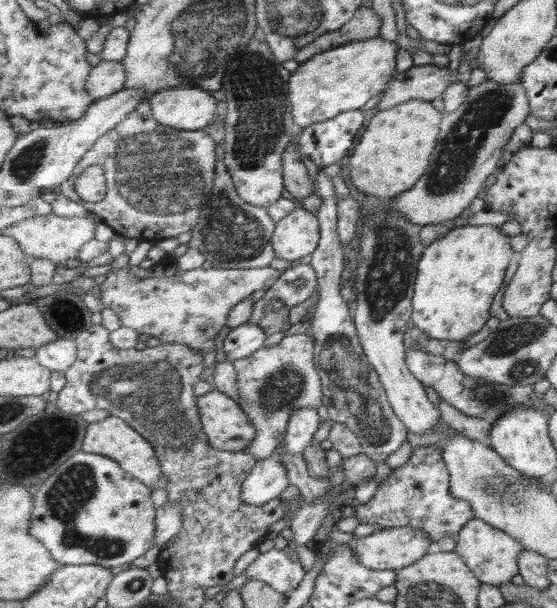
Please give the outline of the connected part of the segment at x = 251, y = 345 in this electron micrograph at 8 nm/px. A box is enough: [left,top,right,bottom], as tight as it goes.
[223,323,266,361]

